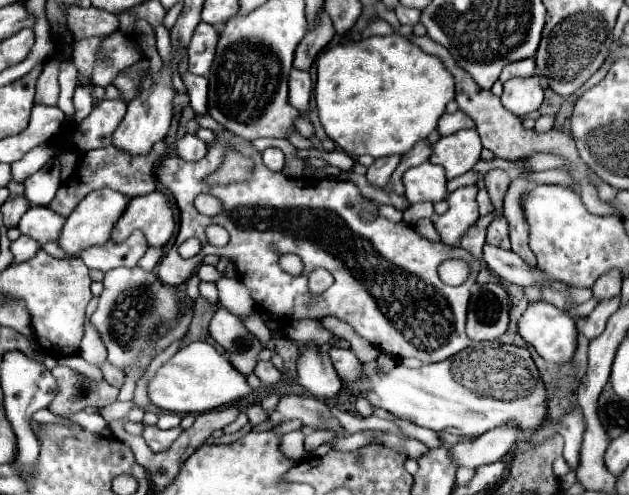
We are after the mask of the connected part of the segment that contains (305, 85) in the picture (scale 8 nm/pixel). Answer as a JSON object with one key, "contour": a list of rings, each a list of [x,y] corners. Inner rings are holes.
{"contour":[[[292,69],[290,71],[290,105],[296,107],[304,117],[308,117],[308,101],[312,93],[312,79],[308,71]]]}

